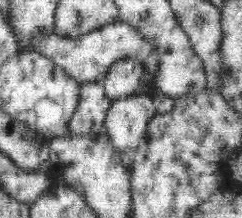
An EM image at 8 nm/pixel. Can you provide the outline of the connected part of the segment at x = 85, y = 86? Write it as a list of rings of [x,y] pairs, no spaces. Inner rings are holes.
[[[80,83],[80,101],[68,123],[66,133],[106,136],[108,106],[108,96],[102,84]]]

